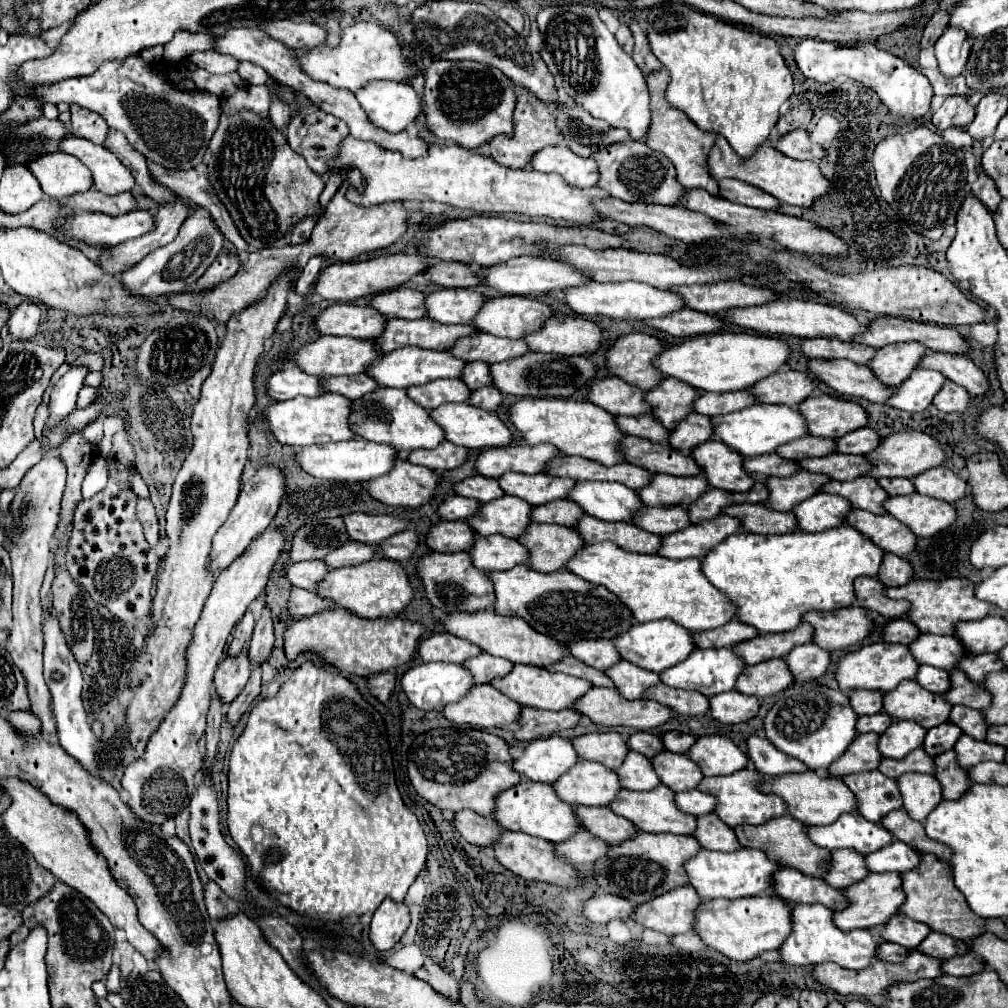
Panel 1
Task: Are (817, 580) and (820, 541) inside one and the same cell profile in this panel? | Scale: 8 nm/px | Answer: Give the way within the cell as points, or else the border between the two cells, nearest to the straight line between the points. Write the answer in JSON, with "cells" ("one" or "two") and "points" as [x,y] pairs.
{"cells":"one","points":[[810,561]]}

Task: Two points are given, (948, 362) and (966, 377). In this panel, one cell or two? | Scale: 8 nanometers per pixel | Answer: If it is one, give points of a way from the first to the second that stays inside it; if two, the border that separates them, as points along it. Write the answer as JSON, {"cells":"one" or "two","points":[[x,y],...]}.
{"cells":"one","points":[[954,375]]}

